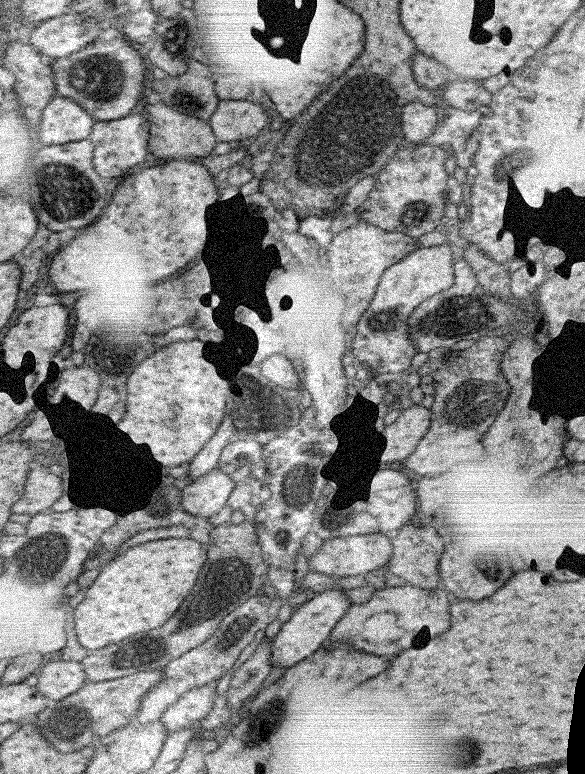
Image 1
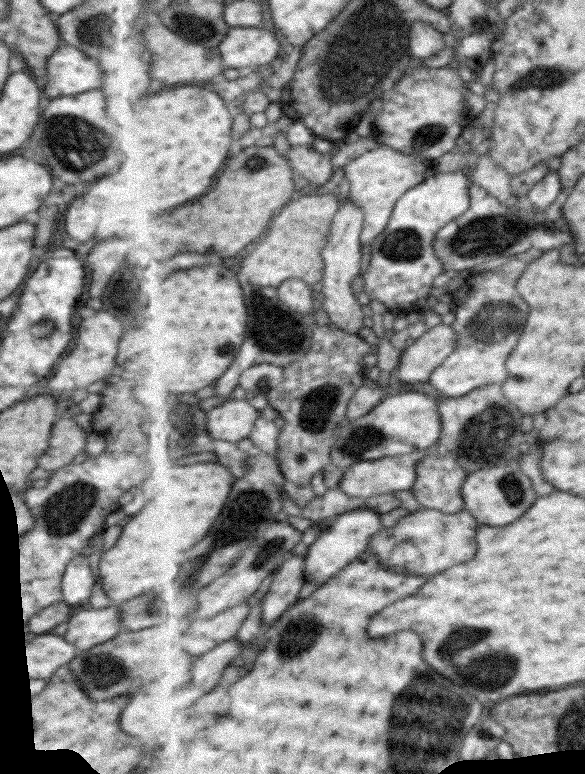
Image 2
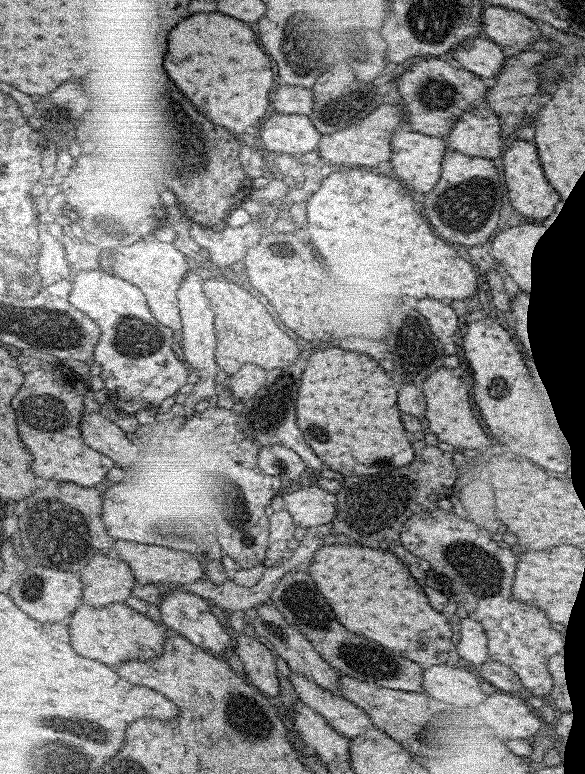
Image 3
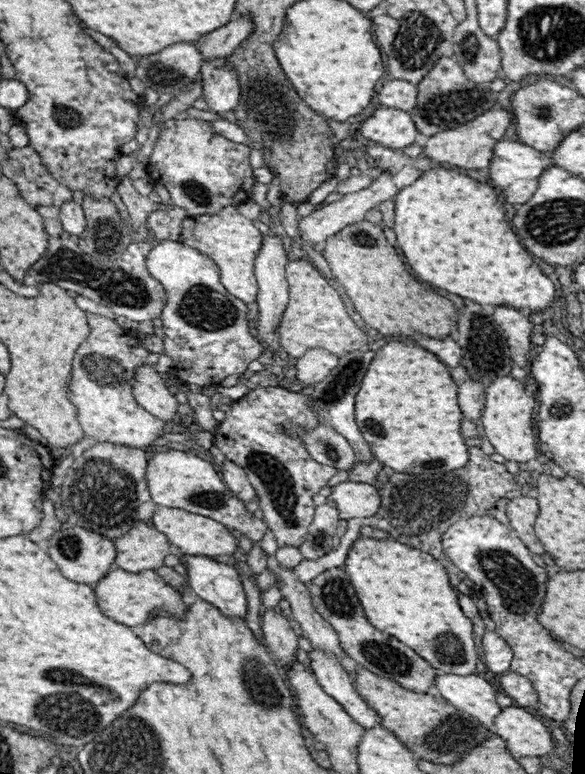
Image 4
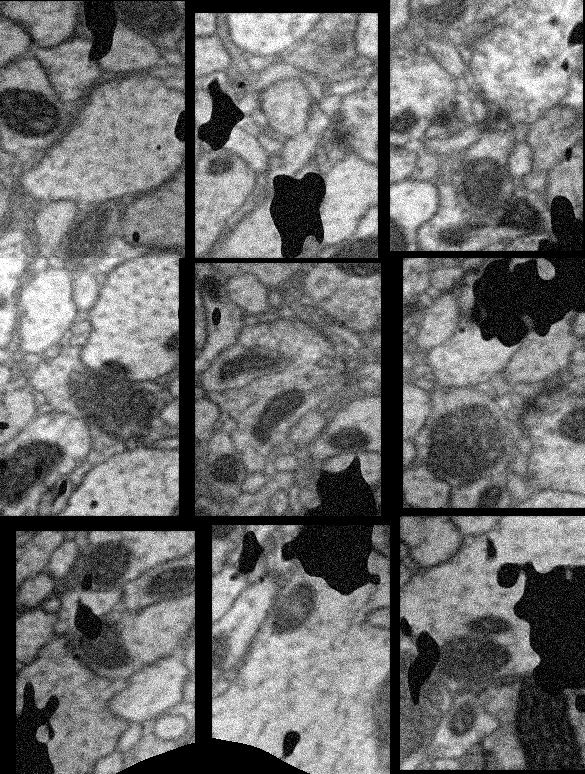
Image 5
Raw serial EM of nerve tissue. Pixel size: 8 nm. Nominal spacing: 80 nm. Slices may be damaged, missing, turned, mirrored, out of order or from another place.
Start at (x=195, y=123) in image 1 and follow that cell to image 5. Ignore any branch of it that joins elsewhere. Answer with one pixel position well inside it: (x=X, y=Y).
(x=122, y=48)

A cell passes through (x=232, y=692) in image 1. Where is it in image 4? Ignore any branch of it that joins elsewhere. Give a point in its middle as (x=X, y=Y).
(x=280, y=634)

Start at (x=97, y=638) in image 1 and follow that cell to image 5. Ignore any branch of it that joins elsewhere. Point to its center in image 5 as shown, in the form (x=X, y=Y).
(x=129, y=500)

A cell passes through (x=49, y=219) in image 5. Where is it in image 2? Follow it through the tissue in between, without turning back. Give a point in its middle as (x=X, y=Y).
(x=107, y=257)

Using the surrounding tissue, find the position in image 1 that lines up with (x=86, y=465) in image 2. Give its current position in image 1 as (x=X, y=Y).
(x=63, y=513)

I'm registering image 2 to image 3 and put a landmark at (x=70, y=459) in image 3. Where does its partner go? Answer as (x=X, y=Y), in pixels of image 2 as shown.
(x=473, y=366)

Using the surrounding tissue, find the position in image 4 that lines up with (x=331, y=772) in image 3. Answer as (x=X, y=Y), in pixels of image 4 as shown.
(x=340, y=766)

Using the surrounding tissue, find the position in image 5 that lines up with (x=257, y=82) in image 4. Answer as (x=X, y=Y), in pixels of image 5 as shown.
(x=344, y=28)

